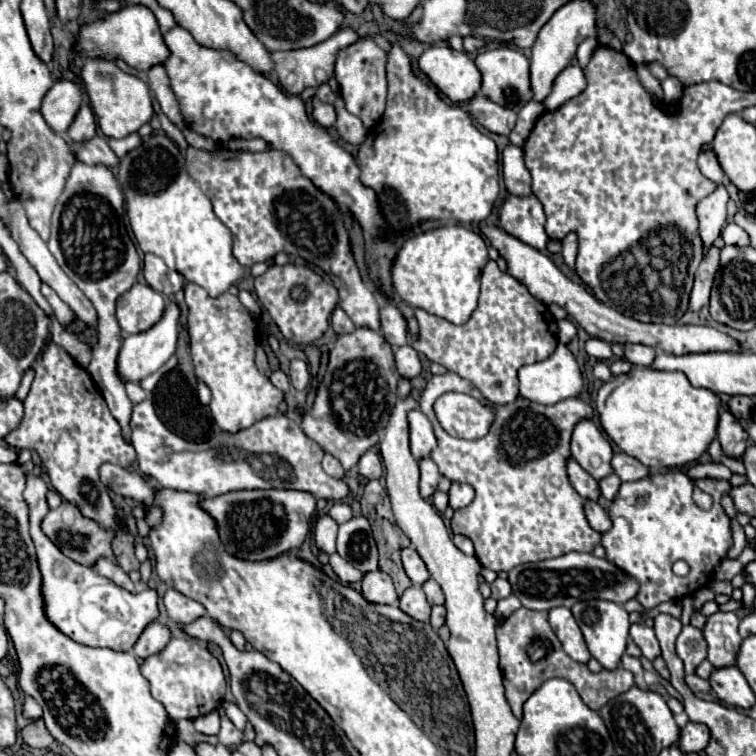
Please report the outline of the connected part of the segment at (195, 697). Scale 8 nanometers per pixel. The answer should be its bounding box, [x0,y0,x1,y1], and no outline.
[140,638,228,722]

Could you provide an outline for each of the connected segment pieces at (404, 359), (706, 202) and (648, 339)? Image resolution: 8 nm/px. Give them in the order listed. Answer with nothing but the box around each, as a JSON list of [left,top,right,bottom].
[[394,344,422,378],[696,186,730,246],[480,226,740,354]]

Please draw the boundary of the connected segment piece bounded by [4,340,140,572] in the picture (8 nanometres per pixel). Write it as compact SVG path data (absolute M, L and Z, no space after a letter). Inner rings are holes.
M48 340L47 343L49 344L46 350L40 354L40 360L34 366L34 382L28 398L24 400L22 424L4 440L8 440L12 446L18 448L36 450L48 470L54 490L62 494L64 500L78 506L86 518L92 518L102 526L118 530L118 538L114 538L118 566L122 566L124 572L138 570L140 562L134 558L134 536L126 528L118 526L118 512L112 506L108 488L100 482L98 476L98 468L104 462L112 462L116 466L132 466L136 462L134 446L128 444L126 438L122 436L122 428L118 420L110 414L108 404L104 402L100 390L96 390L88 370L78 366L72 360L72 356L52 340ZM62 432L68 432L78 442L78 454L80 454L78 464L70 470L62 470L60 466L56 466L52 458L54 444Z

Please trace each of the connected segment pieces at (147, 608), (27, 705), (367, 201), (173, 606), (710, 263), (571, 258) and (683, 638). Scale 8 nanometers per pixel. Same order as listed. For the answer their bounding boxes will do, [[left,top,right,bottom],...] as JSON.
[[24,474,158,650],[22,696,40,720],[164,26,386,234],[164,588,206,624],[688,248,718,312],[562,234,576,270],[676,626,706,674]]

